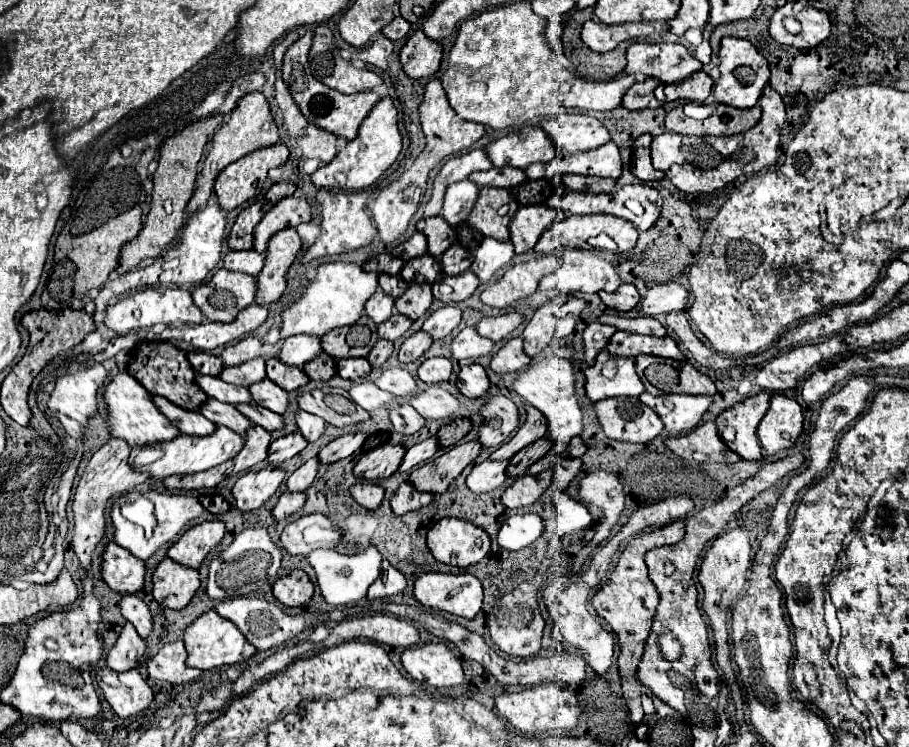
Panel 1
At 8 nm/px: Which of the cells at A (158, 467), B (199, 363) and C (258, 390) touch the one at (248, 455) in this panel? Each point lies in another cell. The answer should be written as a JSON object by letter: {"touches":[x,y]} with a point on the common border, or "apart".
{"A":{"touches":[238,452]},"B":"apart","C":"apart"}

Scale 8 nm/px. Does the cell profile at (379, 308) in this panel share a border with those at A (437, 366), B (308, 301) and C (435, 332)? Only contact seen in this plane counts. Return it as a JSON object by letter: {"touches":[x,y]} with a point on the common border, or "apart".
{"A":"apart","B":{"touches":[368,299]},"C":"apart"}

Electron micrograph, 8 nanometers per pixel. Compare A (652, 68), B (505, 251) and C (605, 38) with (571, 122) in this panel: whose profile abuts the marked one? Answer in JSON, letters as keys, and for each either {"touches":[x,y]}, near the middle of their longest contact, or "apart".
{"A":"apart","B":"apart","C":"apart"}

